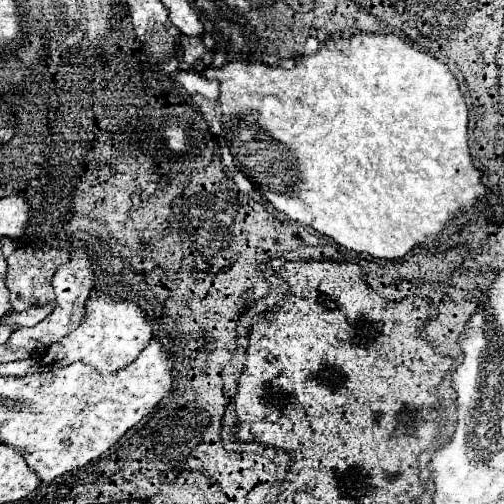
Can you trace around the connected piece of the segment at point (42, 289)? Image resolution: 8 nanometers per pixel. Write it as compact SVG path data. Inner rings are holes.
M17 245L17 249L7 257L9 267L7 267L7 273L5 273L5 285L11 293L11 303L15 305L15 309L13 309L15 313L25 311L31 305L41 305L41 303L55 299L53 275L65 259L69 259L69 251L65 251L65 249L53 249L53 247L41 249L41 247ZM31 297L37 297L37 301L31 303Z

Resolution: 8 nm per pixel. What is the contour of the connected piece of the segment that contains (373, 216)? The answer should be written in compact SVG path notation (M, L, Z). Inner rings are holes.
M355 33L351 39L345 39L345 37L329 37L327 41L323 41L323 43L319 43L319 49L317 49L317 53L315 55L291 55L291 53L273 53L273 61L271 63L257 63L257 61L231 61L231 63L225 63L223 67L213 67L213 65L209 65L209 67L205 67L203 69L203 75L207 77L207 79L217 79L219 81L219 93L221 93L221 107L223 107L223 119L231 119L231 121L247 121L249 125L261 125L261 127L265 127L267 131L267 135L271 135L271 139L275 139L275 143L271 145L271 147L265 147L263 145L262 140L264 141L264 130L260 127L247 127L247 123L223 123L225 125L225 137L227 137L227 141L231 141L231 153L233 153L233 159L235 159L235 167L240 169L241 171L245 171L245 175L255 183L255 185L259 185L259 191L263 193L263 197L267 197L269 199L269 203L275 207L275 209L279 209L279 211L283 211L289 219L295 219L295 221L301 221L301 223L305 223L305 225L309 225L309 227L313 227L315 231L319 231L319 233L323 233L323 235L327 235L327 237L331 237L333 241L337 241L339 245L343 245L343 247L347 247L347 249L353 249L353 251L363 251L363 253L369 253L371 257L379 257L379 259L401 259L405 253L409 253L417 243L427 243L427 241L433 241L433 239L437 239L439 235L441 235L441 231L447 227L447 221L451 221L451 217L453 215L457 215L459 211L467 211L467 209L471 209L477 201L481 201L485 195L487 195L487 189L485 189L485 185L481 183L481 173L475 169L475 165L473 165L473 161L471 161L471 155L469 155L469 147L467 147L467 105L465 105L465 101L463 101L463 95L461 95L461 91L459 91L459 83L457 83L457 79L455 79L455 75L449 71L449 67L445 65L445 63L441 63L441 61L437 61L433 55L429 55L429 53L421 53L421 51L417 51L417 49L413 49L409 43L405 43L401 37L397 37L397 35L379 35L379 33ZM295 185L295 191L287 191L288 186Z

